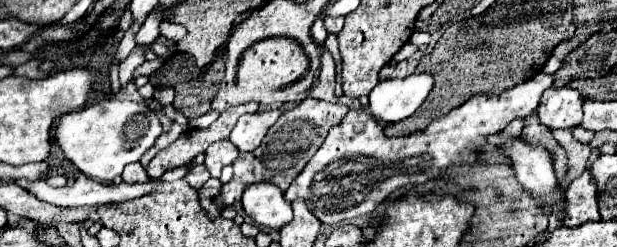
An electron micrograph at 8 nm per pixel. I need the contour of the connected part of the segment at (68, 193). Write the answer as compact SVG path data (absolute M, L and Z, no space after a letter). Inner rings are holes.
M80 174L76 178L76 184L70 188L52 188L44 180L28 182L28 180L16 180L18 186L32 192L36 198L50 202L60 208L72 208L72 206L98 206L98 204L122 204L126 200L134 200L140 196L146 196L148 192L154 192L154 188L160 184L160 180L150 182L120 182L120 184L102 184L96 180L90 180L86 174Z

